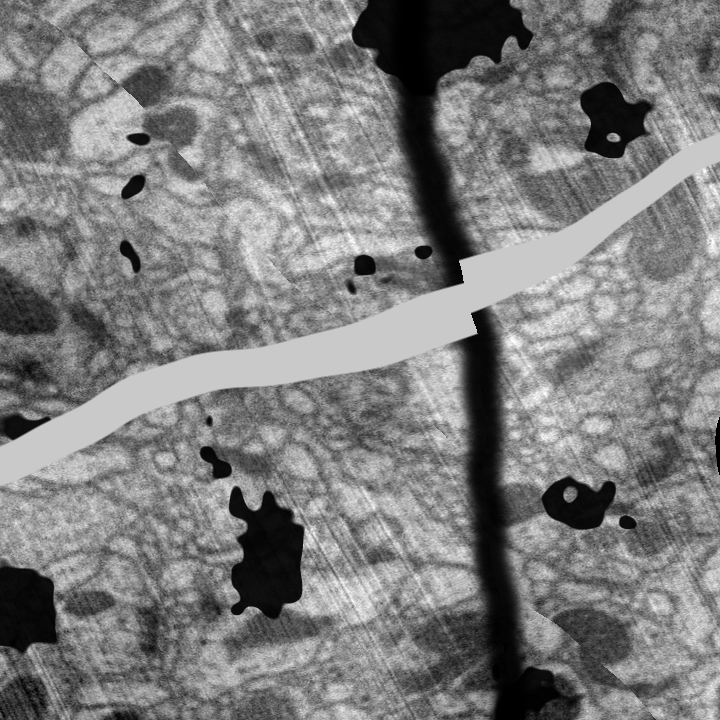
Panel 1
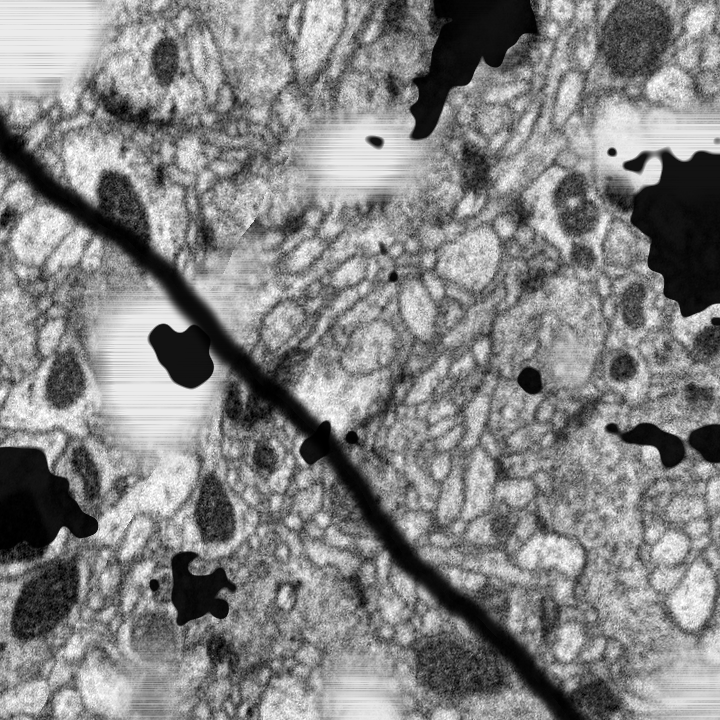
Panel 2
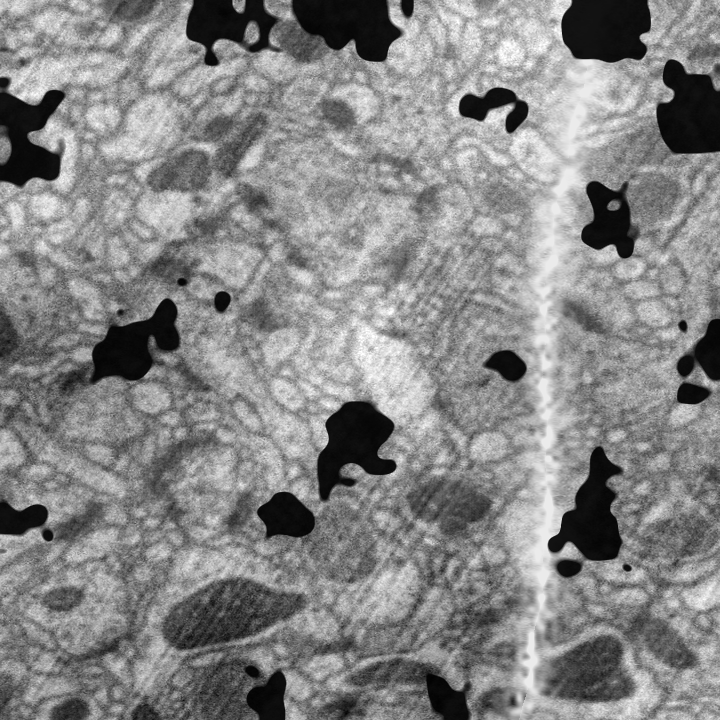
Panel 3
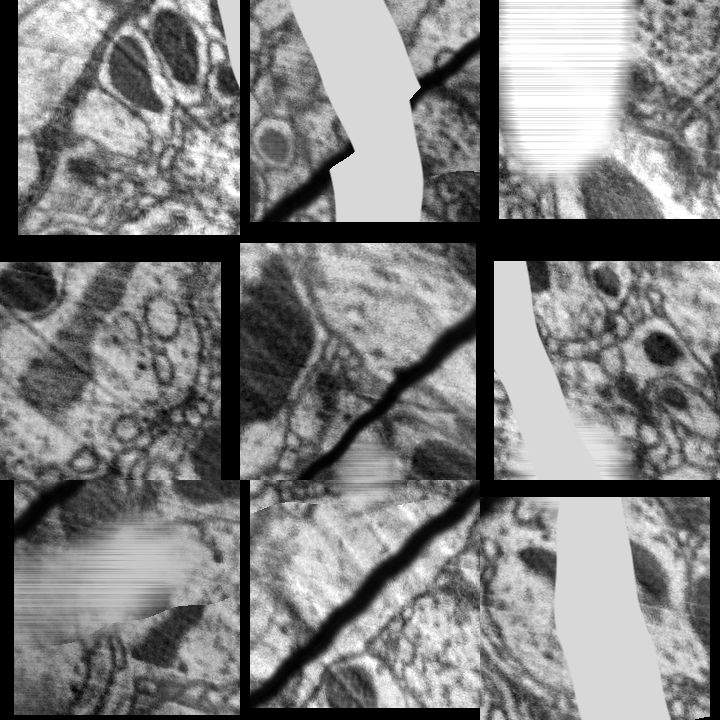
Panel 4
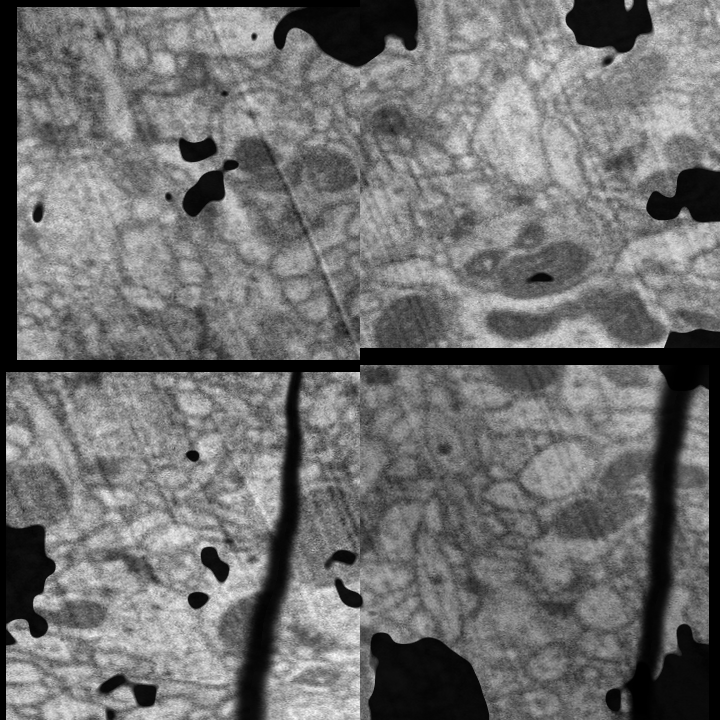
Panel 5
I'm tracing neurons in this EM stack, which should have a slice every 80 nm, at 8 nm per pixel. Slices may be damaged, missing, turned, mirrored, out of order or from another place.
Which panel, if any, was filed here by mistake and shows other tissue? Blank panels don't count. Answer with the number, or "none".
4

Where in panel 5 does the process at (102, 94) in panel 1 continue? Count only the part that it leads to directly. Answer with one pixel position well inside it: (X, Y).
(506, 496)

